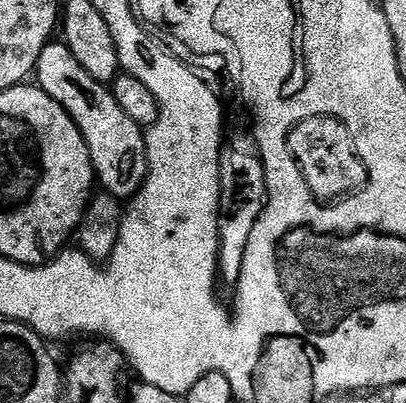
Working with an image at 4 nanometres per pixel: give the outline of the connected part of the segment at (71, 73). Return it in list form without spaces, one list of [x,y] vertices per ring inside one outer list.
[[[53,40],[42,52],[34,71],[35,81],[40,89],[45,90],[57,104],[74,120],[76,127],[82,132],[82,136],[88,145],[92,169],[96,172],[96,182],[101,186],[103,193],[111,194],[117,200],[130,200],[142,188],[142,184],[148,175],[148,139],[145,131],[126,112],[122,112],[122,104],[112,95],[111,89],[105,83],[94,80],[78,60],[74,60],[74,52],[65,46],[63,41]]]

